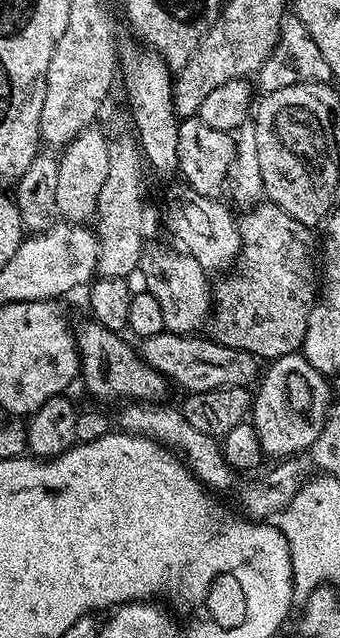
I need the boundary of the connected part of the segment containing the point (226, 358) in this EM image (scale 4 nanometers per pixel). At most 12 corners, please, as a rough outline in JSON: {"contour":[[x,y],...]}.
{"contour":[[160,332],[141,359],[186,393],[251,385],[258,361],[197,334]]}

